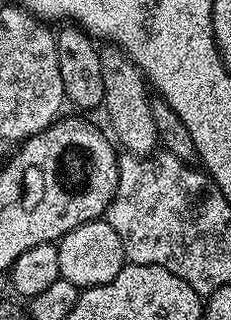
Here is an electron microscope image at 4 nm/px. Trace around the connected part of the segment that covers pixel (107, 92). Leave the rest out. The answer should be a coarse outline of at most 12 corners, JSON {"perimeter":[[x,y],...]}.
{"perimeter":[[101,49],[103,113],[124,152],[159,145],[141,70]]}

